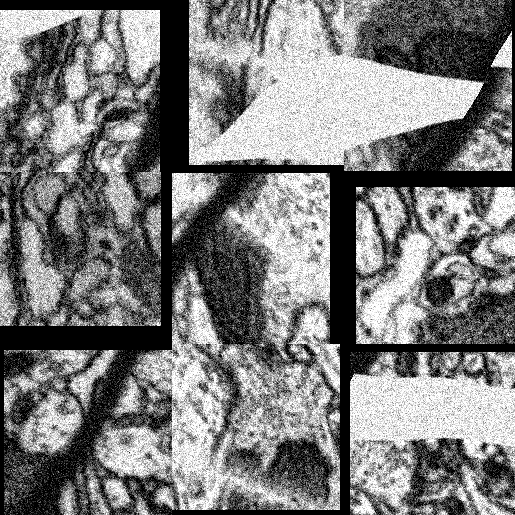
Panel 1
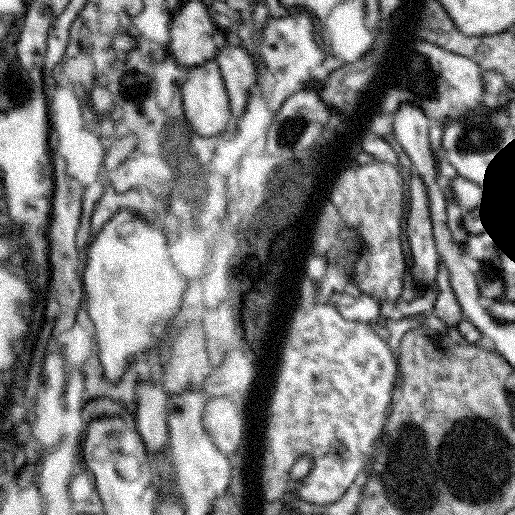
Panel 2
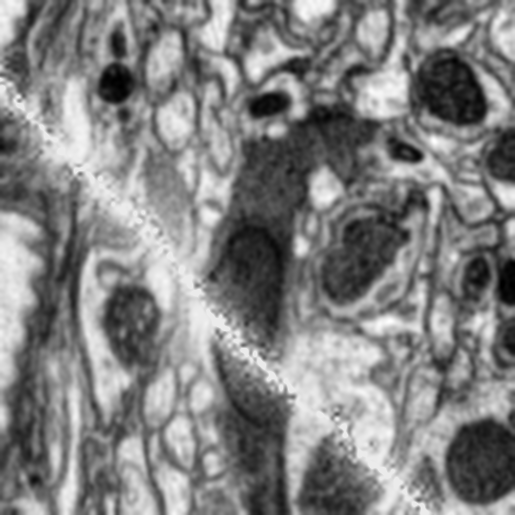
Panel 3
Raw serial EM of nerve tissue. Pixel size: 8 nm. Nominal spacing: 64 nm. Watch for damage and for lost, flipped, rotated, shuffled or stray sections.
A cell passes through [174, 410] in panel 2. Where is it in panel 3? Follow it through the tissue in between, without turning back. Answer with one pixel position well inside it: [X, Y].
[176, 488]

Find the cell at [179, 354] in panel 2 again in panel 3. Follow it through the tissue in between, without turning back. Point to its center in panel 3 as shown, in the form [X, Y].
[159, 401]

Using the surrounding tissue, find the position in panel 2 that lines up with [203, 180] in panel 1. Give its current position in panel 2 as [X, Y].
[237, 341]

